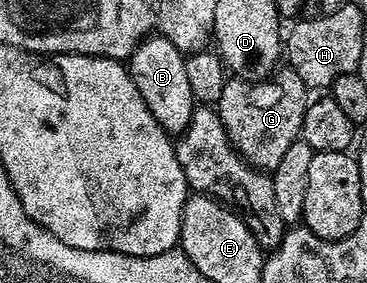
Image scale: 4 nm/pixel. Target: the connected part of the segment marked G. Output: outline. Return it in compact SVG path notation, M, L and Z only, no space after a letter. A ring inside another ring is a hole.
M289 66L280 67L266 80L228 79L217 111L225 126L225 134L240 156L254 168L274 170L285 150L300 139L305 110L309 103L309 89Z

